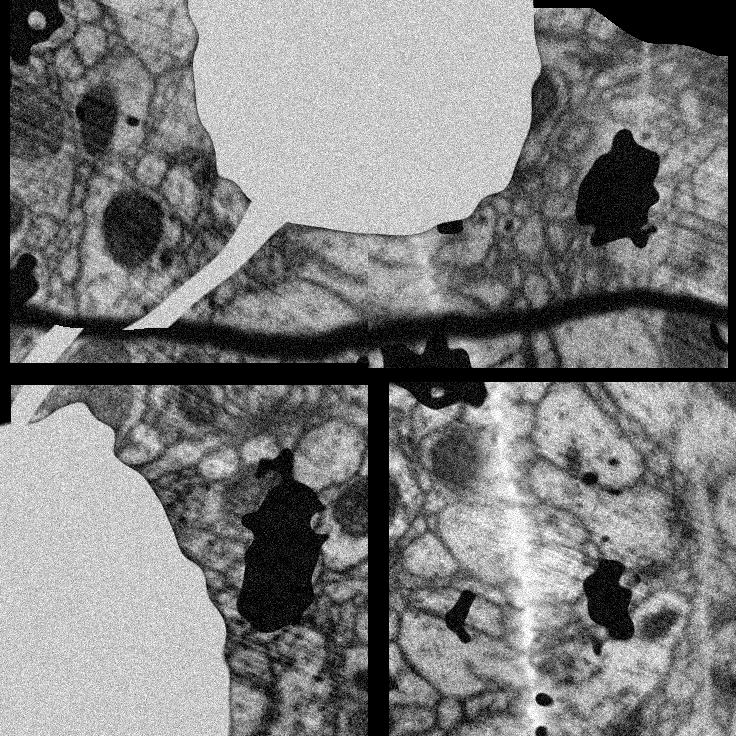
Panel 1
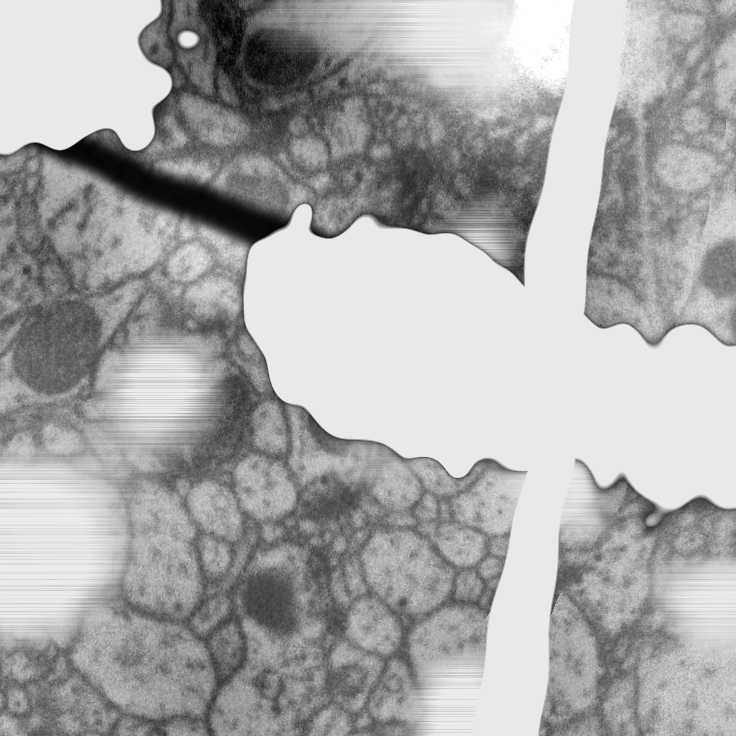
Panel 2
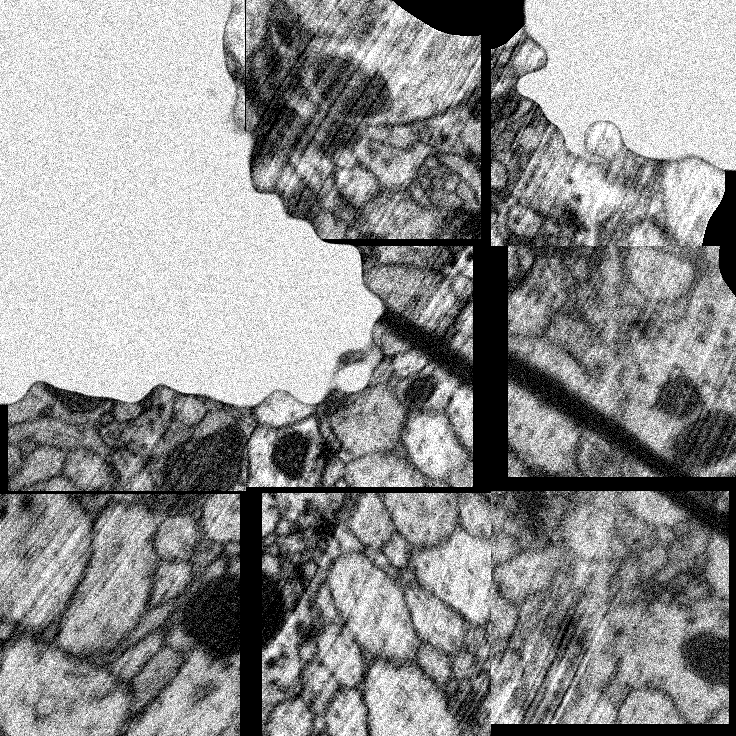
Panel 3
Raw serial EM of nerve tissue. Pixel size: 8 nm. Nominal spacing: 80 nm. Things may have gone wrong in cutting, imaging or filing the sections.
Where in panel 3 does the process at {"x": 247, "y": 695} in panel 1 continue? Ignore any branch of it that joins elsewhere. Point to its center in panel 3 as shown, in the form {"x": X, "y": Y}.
{"x": 55, "y": 711}

